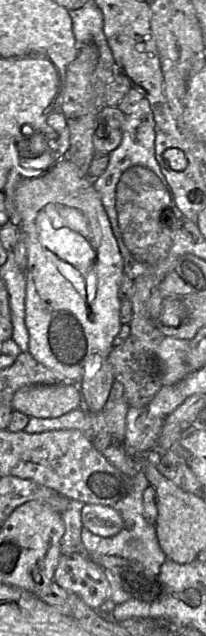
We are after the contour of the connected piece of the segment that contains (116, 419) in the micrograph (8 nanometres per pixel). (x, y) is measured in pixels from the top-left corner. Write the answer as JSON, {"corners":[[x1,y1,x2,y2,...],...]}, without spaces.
{"corners":[[113,382,107,402,101,411,91,412,80,407,56,418,29,417,24,432,42,433,76,429,83,432,91,442,97,434,108,432,113,437,113,443,122,444,128,409,123,385]]}

